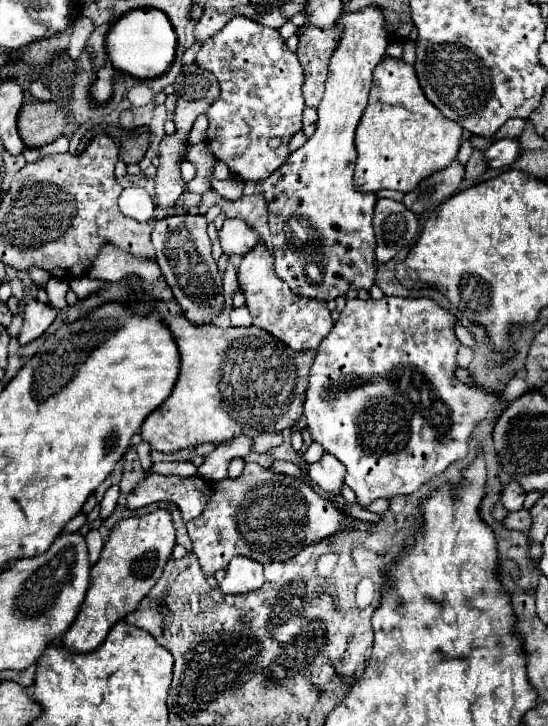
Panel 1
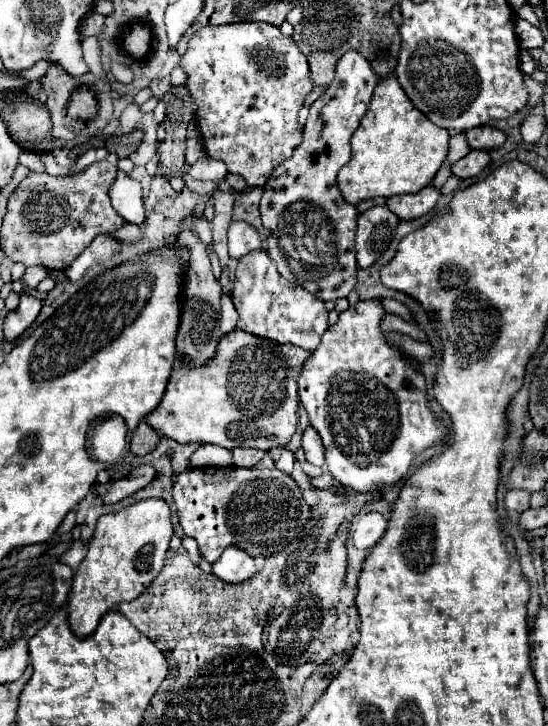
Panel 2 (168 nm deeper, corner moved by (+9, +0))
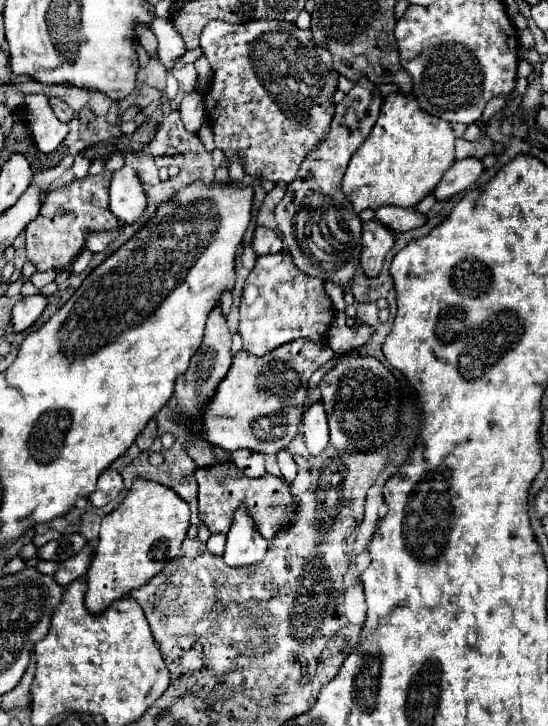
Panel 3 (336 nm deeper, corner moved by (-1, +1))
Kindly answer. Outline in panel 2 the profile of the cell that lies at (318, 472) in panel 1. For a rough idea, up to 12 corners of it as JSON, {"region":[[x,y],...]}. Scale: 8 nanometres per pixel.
{"region":[[311,426],[303,432],[305,458],[323,464],[325,448]]}

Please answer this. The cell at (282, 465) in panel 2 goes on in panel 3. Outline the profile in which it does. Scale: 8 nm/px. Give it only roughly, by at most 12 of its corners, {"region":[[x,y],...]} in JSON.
{"region":[[277,453],[281,477],[293,483],[297,475],[291,453]]}

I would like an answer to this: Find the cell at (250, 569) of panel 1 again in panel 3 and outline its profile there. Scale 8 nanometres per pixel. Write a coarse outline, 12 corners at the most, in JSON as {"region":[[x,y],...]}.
{"region":[[247,505],[227,531],[223,559],[231,567],[259,563],[267,541]]}

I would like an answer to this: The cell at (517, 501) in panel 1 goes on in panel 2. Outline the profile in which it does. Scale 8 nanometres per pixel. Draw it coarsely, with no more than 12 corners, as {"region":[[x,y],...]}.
{"region":[[509,490],[505,508],[519,514],[529,508],[529,492]]}

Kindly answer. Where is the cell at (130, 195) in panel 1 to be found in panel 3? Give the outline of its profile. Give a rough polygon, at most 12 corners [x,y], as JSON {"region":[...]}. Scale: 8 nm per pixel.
{"region":[[131,167],[111,177],[109,209],[121,223],[143,215],[147,197]]}

